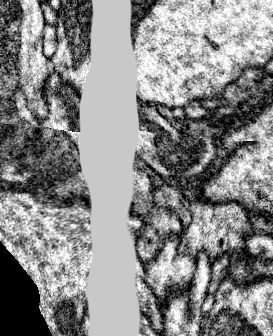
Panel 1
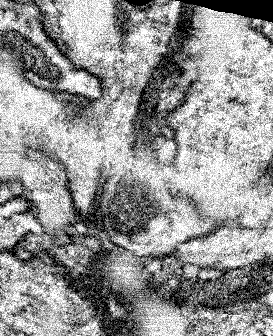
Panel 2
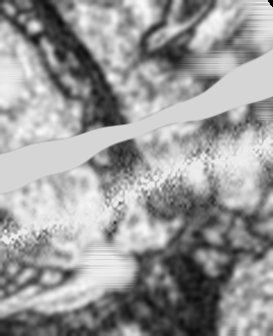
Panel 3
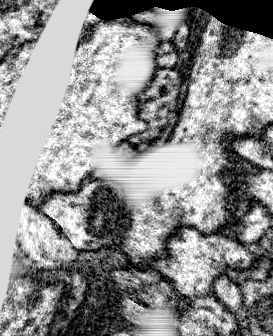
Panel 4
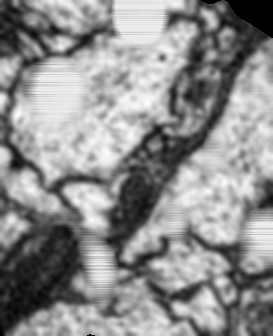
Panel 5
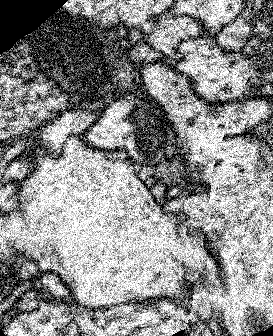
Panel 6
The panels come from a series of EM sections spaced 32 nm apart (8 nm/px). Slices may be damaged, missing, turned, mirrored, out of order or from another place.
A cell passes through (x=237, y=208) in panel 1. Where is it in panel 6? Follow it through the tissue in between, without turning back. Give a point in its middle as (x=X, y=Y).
(x=214, y=74)

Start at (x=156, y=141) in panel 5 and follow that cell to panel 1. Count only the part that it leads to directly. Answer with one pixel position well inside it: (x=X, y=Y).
(x=195, y=111)

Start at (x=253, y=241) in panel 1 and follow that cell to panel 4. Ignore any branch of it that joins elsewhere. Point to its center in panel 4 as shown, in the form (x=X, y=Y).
(x=256, y=222)

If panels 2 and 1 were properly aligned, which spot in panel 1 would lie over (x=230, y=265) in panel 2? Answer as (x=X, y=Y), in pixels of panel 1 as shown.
(x=20, y=75)

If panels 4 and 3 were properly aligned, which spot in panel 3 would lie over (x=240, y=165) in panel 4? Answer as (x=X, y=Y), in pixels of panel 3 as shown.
(x=182, y=41)

